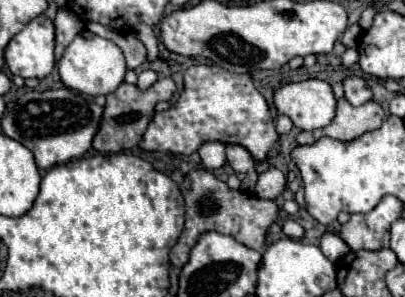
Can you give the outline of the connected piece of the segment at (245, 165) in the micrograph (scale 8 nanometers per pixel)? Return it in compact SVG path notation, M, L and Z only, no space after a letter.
M227 146L227 162L233 166L235 172L251 172L255 170L255 162L253 162L253 156L243 148L243 146Z

